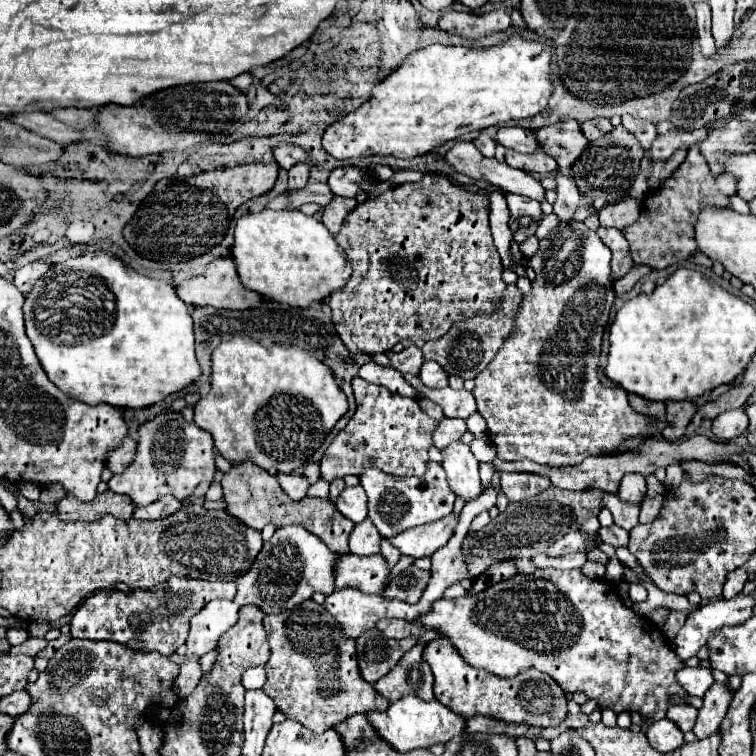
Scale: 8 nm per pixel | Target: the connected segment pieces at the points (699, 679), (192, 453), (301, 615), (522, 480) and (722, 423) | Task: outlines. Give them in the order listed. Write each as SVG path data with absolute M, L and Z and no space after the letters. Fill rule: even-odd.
M701 666L681 668L677 672L677 680L679 680L679 684L685 688L685 692L689 696L703 696L715 682L711 668L701 668Z
M167 412L145 422L139 428L137 456L131 466L109 480L109 490L127 494L135 506L149 506L157 498L171 494L177 500L185 500L193 494L199 482L211 482L215 468L213 438L195 424L189 424L181 414Z
M307 600L295 610L267 614L263 628L271 646L271 658L265 664L267 682L263 692L275 700L277 710L289 720L323 734L353 714L367 714L371 710L383 712L389 708L389 702L369 682L359 678L355 640L347 642L347 638L335 630L331 614L327 614L321 604Z
M501 474L501 488L509 502L531 498L551 486L548 478L537 474Z
M727 410L723 414L719 414L713 420L713 434L717 436L717 440L721 442L729 442L741 434L747 432L749 426L749 418L745 414L745 410Z

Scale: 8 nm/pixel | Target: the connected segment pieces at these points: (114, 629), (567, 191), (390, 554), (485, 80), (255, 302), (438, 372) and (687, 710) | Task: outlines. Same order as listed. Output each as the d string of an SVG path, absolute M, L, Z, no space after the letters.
M171 578L167 586L159 590L133 590L131 596L117 590L101 590L89 596L75 612L71 620L73 638L111 640L131 650L159 652L163 656L175 654L185 644L189 634L189 620L207 602L215 598L233 598L235 582L205 582L195 578Z
M557 174L557 202L553 206L553 212L559 216L561 222L573 222L575 210L581 206L581 194L569 178Z
M383 538L383 544L381 544L381 556L387 560L387 564L393 568L397 562L399 562L399 550L395 550L385 538Z
M513 36L499 46L485 50L471 50L463 46L433 44L411 52L383 82L371 90L371 98L355 112L333 122L323 134L323 148L337 160L355 156L395 156L415 158L429 154L441 144L455 140L467 132L483 130L509 120L531 118L547 106L551 96L551 54L549 44L523 40Z
M231 258L213 260L205 268L203 274L193 276L181 286L177 286L177 296L189 306L211 306L211 308L221 308L221 310L251 310L251 308L259 308L263 302L263 298L257 292L251 292L241 284Z
M425 362L419 378L427 388L445 388L449 384L447 374L443 372L443 368L439 368L437 362Z
M677 704L667 710L667 718L673 720L683 732L689 732L697 720L697 708L689 704Z

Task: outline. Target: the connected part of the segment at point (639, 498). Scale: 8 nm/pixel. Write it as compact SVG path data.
M627 474L627 478L623 478L617 496L627 502L627 504L641 504L645 498L647 486L645 486L645 478L641 474Z

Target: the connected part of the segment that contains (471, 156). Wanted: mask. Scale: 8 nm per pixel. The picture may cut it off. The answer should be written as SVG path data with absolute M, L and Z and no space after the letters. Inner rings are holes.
M455 142L455 146L447 152L445 160L459 172L473 180L485 180L495 188L505 192L523 194L527 198L545 200L545 190L537 178L533 178L525 170L517 170L507 166L505 162L497 162L495 158L485 158L473 142Z

